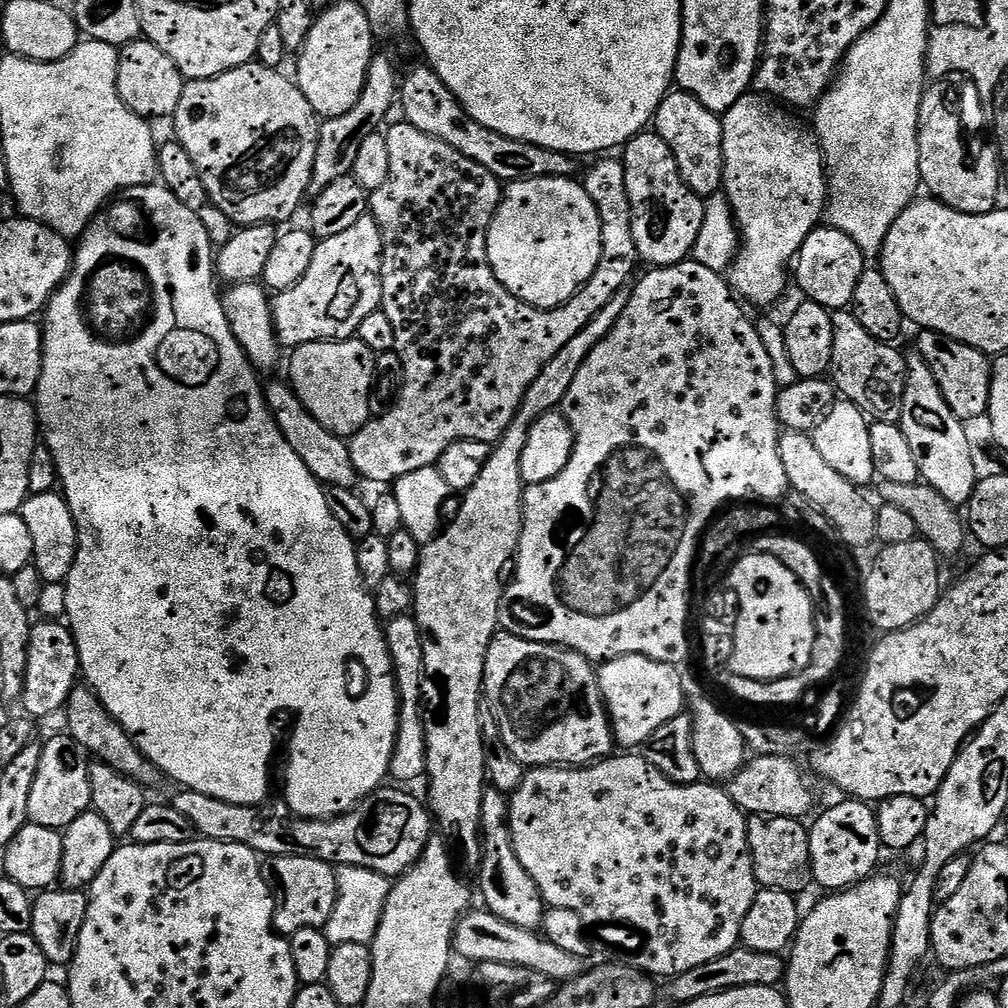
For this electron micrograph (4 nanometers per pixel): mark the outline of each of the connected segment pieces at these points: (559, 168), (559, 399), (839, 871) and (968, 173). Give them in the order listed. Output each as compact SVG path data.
M431 66L416 68L408 77L403 77L398 88L398 100L406 108L407 123L422 134L430 134L430 138L438 138L438 142L446 142L446 146L454 146L458 154L470 158L470 162L478 162L490 174L494 174L501 182L513 180L529 180L530 178L572 178L577 175L577 161L558 150L550 150L542 146L534 146L530 142L522 142L514 138L506 138L470 118L470 114L458 102L458 98L436 76Z
M626 283L546 366L534 378L534 382L526 390L524 400L510 422L510 426L495 441L489 451L488 461L482 466L482 474L470 486L467 492L459 497L460 509L456 512L452 524L445 523L442 531L429 544L423 545L419 567L414 573L414 615L420 627L420 637L424 643L424 671L429 677L440 680L444 687L444 709L441 712L425 711L424 729L426 730L426 781L428 780L427 807L438 829L439 835L453 849L456 848L466 855L475 857L482 848L480 835L480 819L482 818L482 798L488 778L486 770L484 724L480 720L482 712L482 689L484 687L484 659L488 653L490 642L495 638L500 624L500 596L505 595L506 588L500 585L500 575L504 567L513 563L516 547L520 544L520 525L524 523L524 490L525 483L520 479L522 466L522 450L526 450L526 438L530 434L530 426L542 418L542 414L557 411L566 398L566 390L574 382L574 374L582 370L582 362L590 358L590 350L618 326L618 318L622 318L622 310L630 303L633 285Z
M844 798L841 804L828 808L810 824L810 858L812 879L824 890L843 890L861 884L877 871L882 845L878 834L876 808L855 798Z
M940 78L929 83L924 90L918 114L918 158L920 159L920 179L925 189L929 188L931 195L941 204L950 206L966 214L986 214L997 211L996 171L974 170L964 165L964 152L960 152L960 119L958 119L958 94L961 85L955 84L955 79Z

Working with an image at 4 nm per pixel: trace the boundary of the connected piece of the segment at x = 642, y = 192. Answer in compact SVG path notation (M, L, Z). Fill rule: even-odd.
M645 130L624 145L622 159L637 257L652 268L674 266L689 259L702 231L704 200L686 186L674 150L654 130Z

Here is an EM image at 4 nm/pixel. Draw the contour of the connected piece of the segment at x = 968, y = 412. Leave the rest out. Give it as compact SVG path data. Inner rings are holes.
M929 332L919 333L915 351L930 366L930 374L938 381L938 390L942 390L942 398L950 406L950 410L959 420L971 422L987 417L990 390L992 389L993 361L988 353L979 352L974 346L966 346L946 334Z

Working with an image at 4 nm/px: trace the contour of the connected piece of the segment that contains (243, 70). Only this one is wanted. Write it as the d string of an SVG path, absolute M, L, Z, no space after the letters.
M253 62L243 64L209 80L189 80L178 98L174 113L175 139L198 166L198 174L206 192L218 210L230 218L233 225L271 224L280 226L300 208L304 195L309 195L314 170L314 154L318 150L321 121L306 102L295 79L283 76L283 71Z

